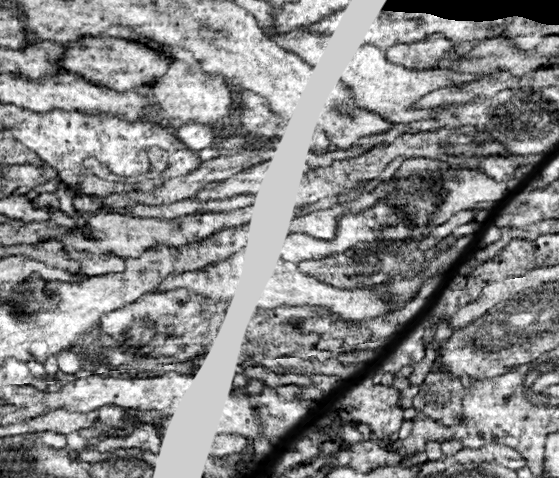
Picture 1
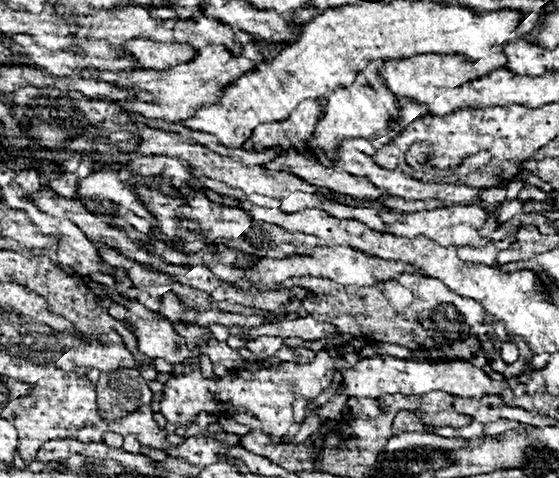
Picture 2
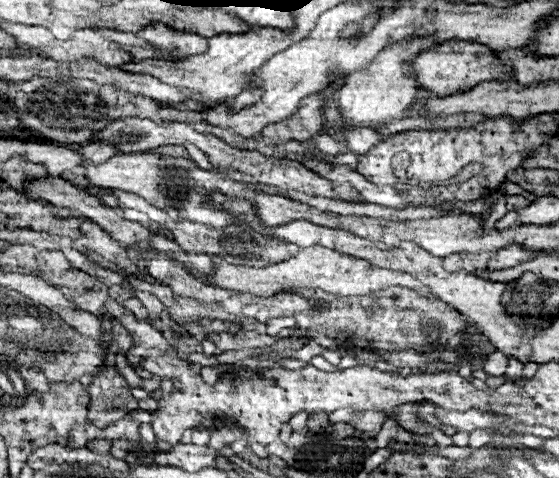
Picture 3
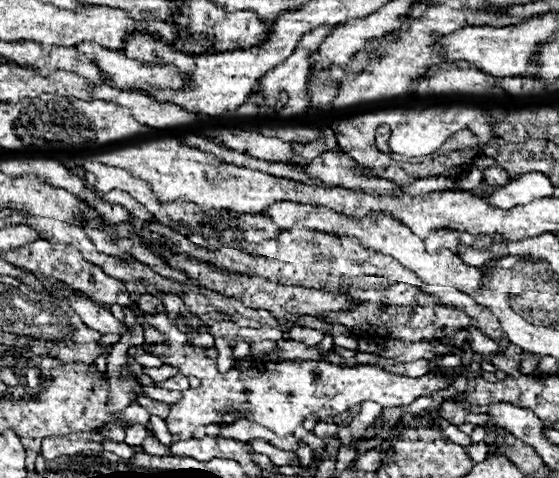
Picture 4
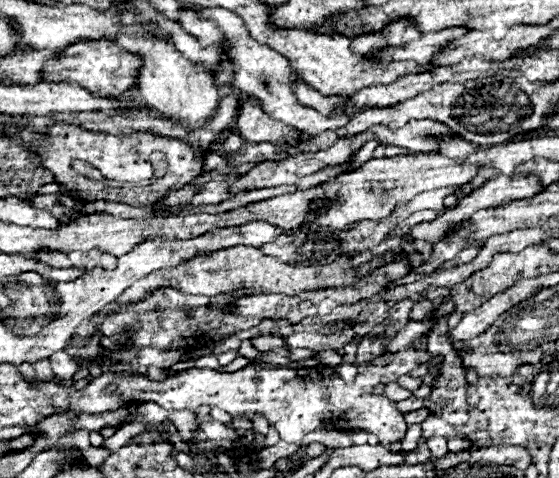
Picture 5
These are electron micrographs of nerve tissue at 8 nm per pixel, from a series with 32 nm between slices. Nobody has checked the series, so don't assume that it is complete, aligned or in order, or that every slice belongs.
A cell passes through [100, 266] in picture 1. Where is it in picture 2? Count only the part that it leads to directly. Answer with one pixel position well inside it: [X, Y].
[487, 255]

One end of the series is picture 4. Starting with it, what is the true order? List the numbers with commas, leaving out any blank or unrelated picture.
4, 5, 3, 1, 2

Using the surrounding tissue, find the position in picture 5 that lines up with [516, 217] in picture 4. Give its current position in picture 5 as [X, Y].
[26, 238]

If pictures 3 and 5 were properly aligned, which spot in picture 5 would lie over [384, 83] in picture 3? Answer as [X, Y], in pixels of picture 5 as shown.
[174, 83]

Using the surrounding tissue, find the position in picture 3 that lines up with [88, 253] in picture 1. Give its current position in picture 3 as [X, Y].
[478, 253]

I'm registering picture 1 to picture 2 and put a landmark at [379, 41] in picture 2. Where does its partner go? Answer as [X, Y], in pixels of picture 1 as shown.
[178, 31]

